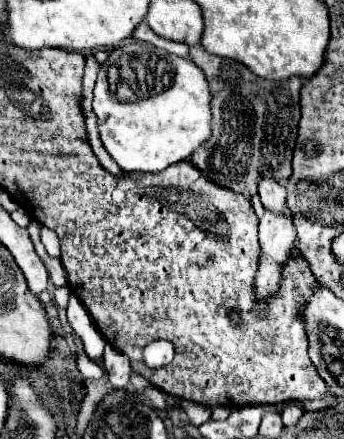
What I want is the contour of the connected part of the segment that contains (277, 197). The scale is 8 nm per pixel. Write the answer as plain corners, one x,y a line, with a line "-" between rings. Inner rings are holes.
260,179
258,195
266,209
270,209
274,213
290,213
288,205
286,205
286,189
278,181

